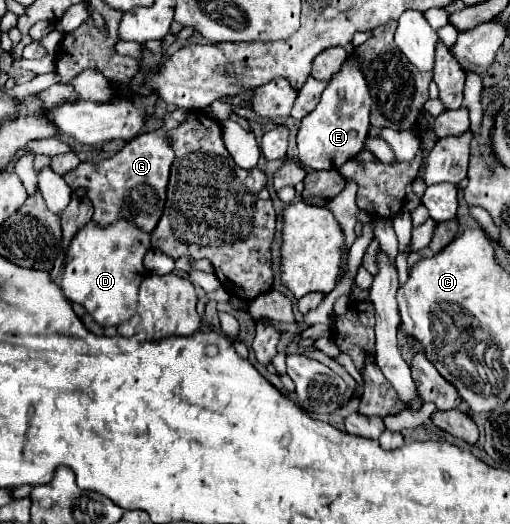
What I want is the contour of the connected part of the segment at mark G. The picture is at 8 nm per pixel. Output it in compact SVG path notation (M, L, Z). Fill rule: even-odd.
M158 128L148 134L140 134L130 140L116 156L102 162L80 162L78 168L64 174L64 180L76 188L86 188L88 198L94 204L94 218L104 226L114 222L118 216L128 216L142 226L142 230L154 230L158 224L164 202L166 186L170 178L170 166L174 162L174 150L170 146L170 136L166 128ZM150 188L150 190L148 190Z

